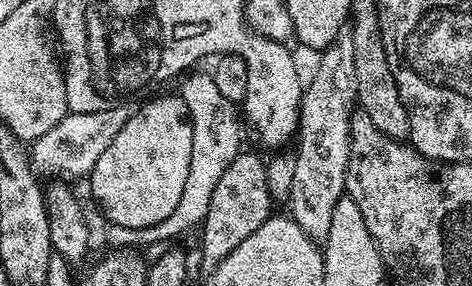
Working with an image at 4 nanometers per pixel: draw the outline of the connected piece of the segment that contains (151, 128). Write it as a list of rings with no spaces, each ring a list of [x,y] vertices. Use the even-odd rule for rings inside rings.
[[[177,93],[154,98],[135,109],[133,116],[120,129],[112,144],[96,161],[94,170],[88,175],[90,190],[102,205],[106,218],[123,230],[139,230],[160,224],[176,208],[184,193],[184,179],[188,176],[188,163],[192,161],[192,120],[188,104]]]

